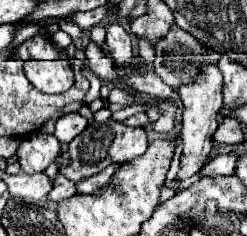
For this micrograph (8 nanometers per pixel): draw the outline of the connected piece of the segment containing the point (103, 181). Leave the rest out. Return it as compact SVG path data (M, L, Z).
M118 163L108 165L102 173L96 173L96 175L92 175L92 177L88 177L86 181L76 183L76 191L78 191L78 193L84 193L84 195L94 195L94 193L98 193L100 189L104 189L104 187L110 183L110 179L114 177L114 173L116 173L118 169L120 169Z

